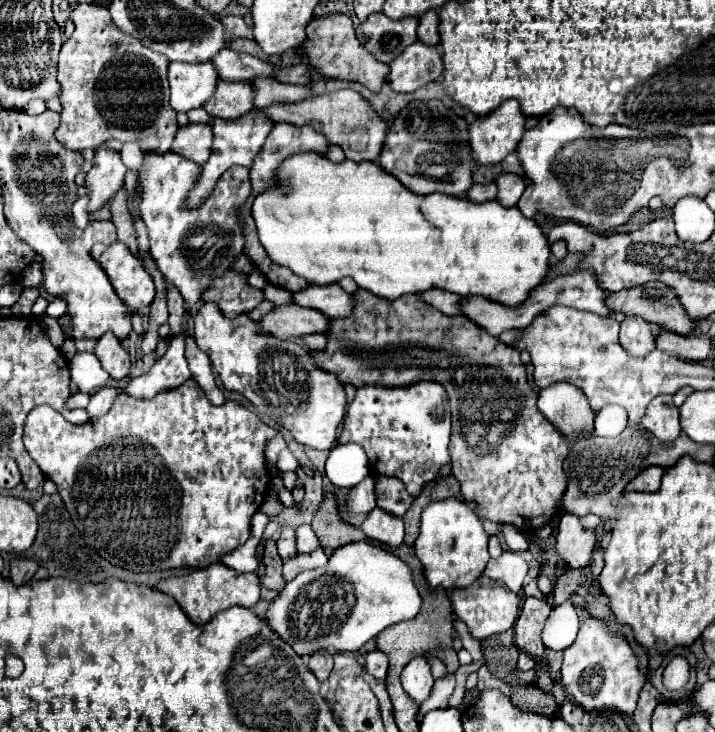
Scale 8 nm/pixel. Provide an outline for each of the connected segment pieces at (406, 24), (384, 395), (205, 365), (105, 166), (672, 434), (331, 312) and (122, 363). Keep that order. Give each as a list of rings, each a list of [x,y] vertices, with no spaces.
[[[372,13],[356,27],[360,43],[382,63],[394,61],[408,45],[418,41],[418,19],[388,19],[384,13]]]
[[[434,381],[408,387],[360,387],[344,417],[338,443],[358,443],[366,451],[374,475],[396,477],[412,497],[418,497],[430,481],[450,475],[450,407],[444,387]]]
[[[192,337],[186,339],[186,359],[188,359],[188,365],[190,365],[192,377],[194,377],[194,379],[198,381],[198,385],[204,389],[206,397],[208,397],[214,405],[224,403],[226,399],[224,399],[222,391],[216,387],[210,359],[194,345],[194,339],[192,339]]]
[[[100,147],[96,149],[92,169],[86,173],[86,187],[88,187],[88,213],[100,211],[110,199],[124,187],[124,173],[126,165],[120,159],[120,153]]]
[[[660,395],[648,403],[644,417],[640,419],[640,427],[654,433],[660,441],[670,443],[680,435],[678,409],[672,403],[672,395]]]
[[[310,283],[306,289],[292,293],[292,303],[300,307],[318,309],[326,317],[344,317],[352,313],[352,295],[344,293],[338,283],[330,285],[314,285]]]
[[[106,333],[96,341],[96,357],[100,359],[102,367],[108,371],[108,375],[116,381],[124,379],[130,371],[130,355],[122,347],[122,343],[112,335]]]

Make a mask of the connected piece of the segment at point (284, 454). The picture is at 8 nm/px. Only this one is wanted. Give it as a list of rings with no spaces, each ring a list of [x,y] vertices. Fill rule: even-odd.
[[[282,449],[280,455],[278,455],[278,469],[282,471],[296,471],[298,463],[294,459],[294,455],[288,451],[288,449]]]

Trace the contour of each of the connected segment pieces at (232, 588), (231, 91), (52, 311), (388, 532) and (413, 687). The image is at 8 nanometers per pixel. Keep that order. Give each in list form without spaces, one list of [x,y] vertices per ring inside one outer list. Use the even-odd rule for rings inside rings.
[[[212,563],[206,569],[198,569],[198,571],[192,571],[188,575],[162,579],[156,585],[156,589],[164,591],[172,599],[176,599],[180,609],[186,613],[186,617],[194,625],[204,625],[216,613],[220,613],[220,611],[224,611],[228,607],[234,607],[234,605],[252,607],[260,599],[260,583],[258,583],[256,573],[236,573],[234,569],[228,569],[222,563]]]
[[[218,81],[216,91],[214,91],[212,99],[208,99],[204,103],[204,109],[212,117],[238,119],[252,109],[252,95],[254,95],[254,91],[248,81],[240,81],[240,83]]]
[[[56,297],[56,299],[52,299],[52,301],[50,301],[50,305],[48,305],[46,313],[48,313],[48,317],[54,317],[54,319],[58,319],[58,317],[62,317],[62,315],[66,313],[66,309],[68,309],[66,301],[64,301],[62,297]]]
[[[378,507],[364,519],[362,531],[366,537],[390,547],[398,547],[404,541],[404,521],[400,517],[388,515],[386,511],[380,511]]]
[[[414,657],[402,671],[402,687],[406,693],[420,705],[428,699],[434,685],[434,677],[430,671],[430,663],[424,657]]]

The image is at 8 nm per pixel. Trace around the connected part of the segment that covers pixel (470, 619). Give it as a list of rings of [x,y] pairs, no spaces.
[[[480,577],[470,587],[454,589],[452,595],[450,595],[450,601],[452,601],[456,617],[466,623],[470,635],[474,639],[482,641],[482,639],[490,637],[490,635],[504,633],[514,625],[514,621],[518,617],[518,601],[520,599],[518,599],[516,593],[506,589],[504,585],[500,585],[500,583],[496,583],[496,581],[488,579],[488,577]]]

